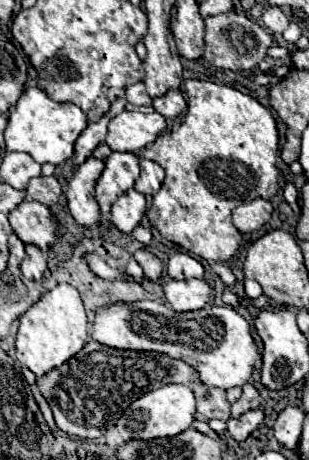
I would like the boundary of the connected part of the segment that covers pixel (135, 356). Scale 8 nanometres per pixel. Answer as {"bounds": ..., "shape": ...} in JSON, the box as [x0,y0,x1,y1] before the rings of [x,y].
{"bounds":[36,340,230,438],"shape":[[[90,340],[78,352],[78,356],[72,356],[60,368],[54,368],[46,372],[46,376],[36,378],[36,384],[42,396],[48,400],[54,412],[56,426],[62,432],[78,438],[100,438],[110,426],[116,424],[114,404],[120,410],[126,410],[130,402],[140,398],[140,394],[144,392],[144,374],[152,390],[172,382],[190,386],[198,402],[196,420],[208,422],[212,418],[220,418],[226,422],[230,418],[230,402],[226,400],[226,392],[220,388],[208,388],[206,384],[202,384],[198,372],[186,362],[170,358],[166,354],[156,354],[156,352],[116,350],[116,348],[98,344],[94,340]]]}

